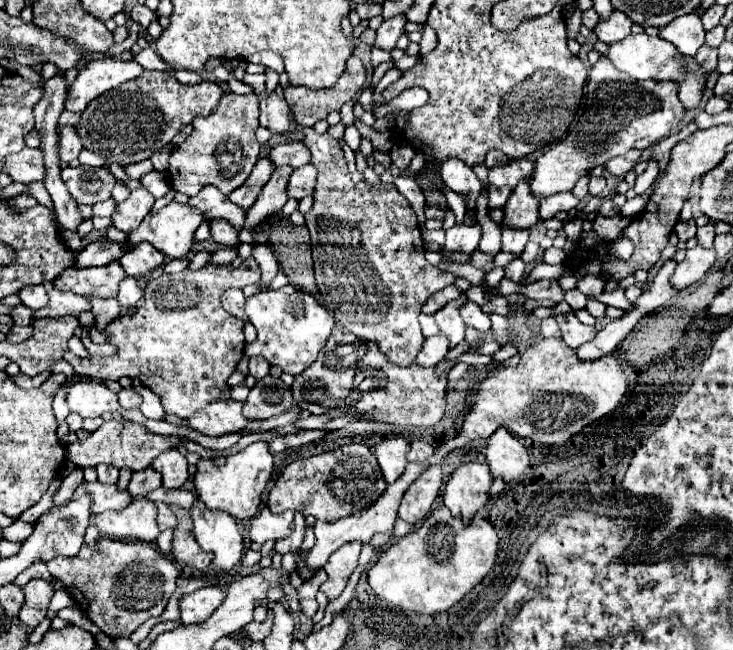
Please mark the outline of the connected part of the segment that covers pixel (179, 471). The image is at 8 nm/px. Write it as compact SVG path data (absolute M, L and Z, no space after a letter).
M179 450L163 452L163 456L157 456L155 464L151 464L151 466L157 472L161 472L165 488L181 488L189 478L187 458Z

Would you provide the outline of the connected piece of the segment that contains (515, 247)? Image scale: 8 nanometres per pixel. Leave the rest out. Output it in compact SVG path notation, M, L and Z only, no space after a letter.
M503 228L503 250L505 252L517 252L521 254L525 244L529 240L529 230L519 230L519 228Z

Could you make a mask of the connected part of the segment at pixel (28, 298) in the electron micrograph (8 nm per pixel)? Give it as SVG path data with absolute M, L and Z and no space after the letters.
M45 286L23 288L23 290L19 292L19 296L21 296L21 302L23 302L25 306L33 308L33 310L39 310L39 308L43 308L43 306L49 302L47 292L45 292Z

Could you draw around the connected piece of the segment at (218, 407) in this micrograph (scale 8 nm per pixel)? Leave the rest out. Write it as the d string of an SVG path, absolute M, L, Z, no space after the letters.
M217 400L207 408L195 412L191 418L179 418L175 414L165 414L165 420L177 427L193 428L207 436L223 436L245 428L247 418L241 414L243 404L235 400Z

